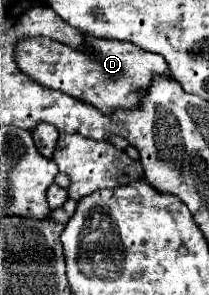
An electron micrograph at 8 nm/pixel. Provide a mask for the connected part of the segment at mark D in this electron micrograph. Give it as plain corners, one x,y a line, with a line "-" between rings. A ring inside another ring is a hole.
86,33
84,41
86,49
74,49
50,37
26,37
16,43
16,65
42,87
68,93
100,109
104,115
112,115
116,109
138,107
154,77
170,77
166,61
156,53
138,49
126,41
102,41

